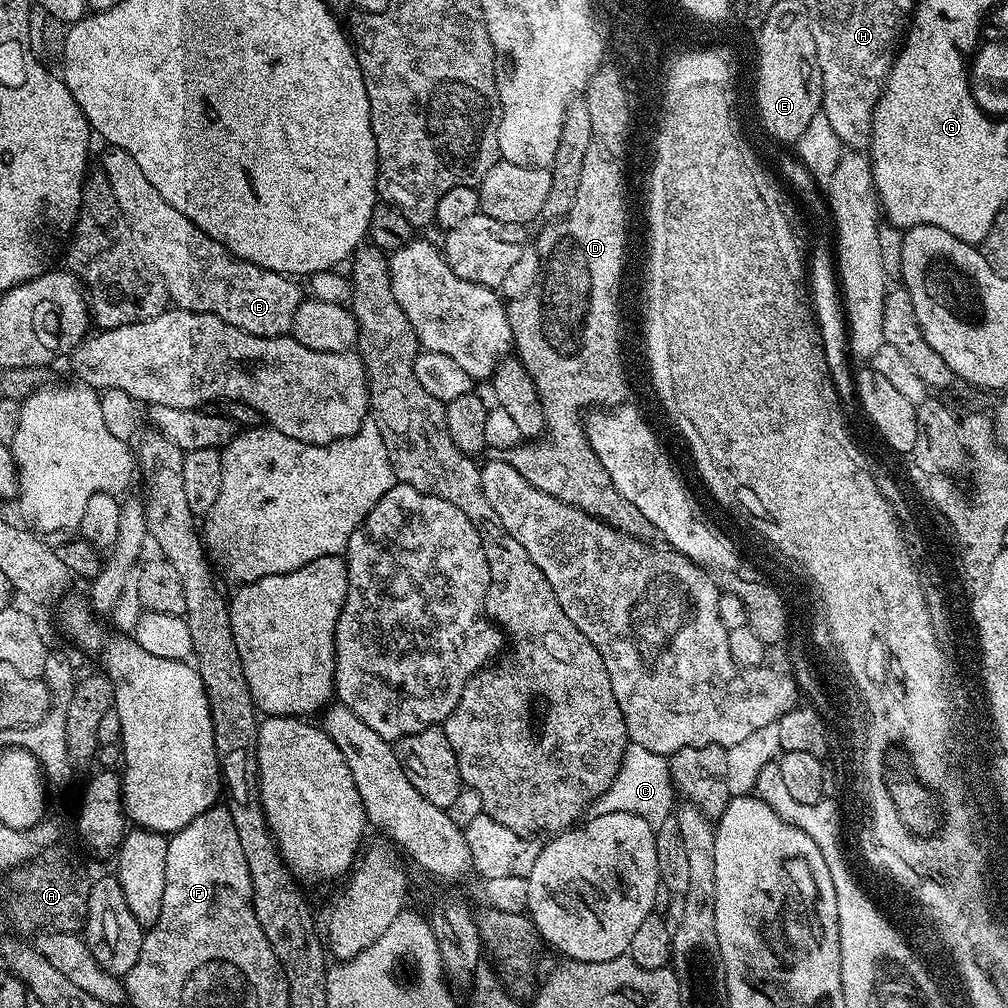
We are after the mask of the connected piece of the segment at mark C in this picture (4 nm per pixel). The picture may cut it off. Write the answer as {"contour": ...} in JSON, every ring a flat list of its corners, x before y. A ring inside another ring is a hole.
{"contour":[[629,743,614,782,600,795,594,808,597,813,638,814,638,818,646,818,646,822,659,826,667,816,673,815,672,796,674,797,674,785,667,759,654,754,654,750,646,750,646,746]]}

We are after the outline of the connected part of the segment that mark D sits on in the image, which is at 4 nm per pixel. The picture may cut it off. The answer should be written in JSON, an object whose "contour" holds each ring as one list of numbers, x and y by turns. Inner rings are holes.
{"contour":[[593,142,590,150,586,150,586,159,582,162,582,174,578,182,578,194,570,206,568,215,555,222,545,223,546,226,541,230,540,237,534,240,534,247,539,250,542,257,542,271,538,282,522,298,507,301,508,321,512,331,515,355,528,371,529,378,536,384,540,399,550,402,550,436,552,432,552,440,536,438,531,442,521,442,515,448,503,449,502,459,510,466,514,466,514,470,518,470,518,474,522,474,526,478,526,482,530,482,530,486,534,486,562,502,573,504,575,508,590,513,597,520,609,524,611,528,625,532,628,536,634,536,637,540,648,542,653,539,651,536,654,536,652,524,646,518,646,514,642,514,642,510,638,510,638,506,630,506,630,502,626,502,626,498,622,498,622,494,618,494,618,486,614,486,614,482,610,482,610,474,606,474,606,466,602,466,602,462,598,460,598,454,594,454,588,437,584,435,582,412,580,416,580,408,584,408,583,410,615,408,629,399,628,376,624,373,624,356,620,353,620,279,624,276,624,247,628,244,628,204,624,201,624,172,620,169,620,163,618,157,610,150,606,150,606,146,601,144]]}

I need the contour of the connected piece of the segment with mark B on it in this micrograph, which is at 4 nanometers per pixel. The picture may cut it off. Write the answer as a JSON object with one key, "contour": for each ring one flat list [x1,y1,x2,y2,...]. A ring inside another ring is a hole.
{"contour":[[109,147,102,171,118,198,118,206,135,234,138,246,150,266,166,282,168,299,175,307,188,312,214,314,238,330,255,336,287,336,302,294,295,279,283,272,271,272,238,258,226,246,210,238,186,214,178,214,150,182,126,150]]}

